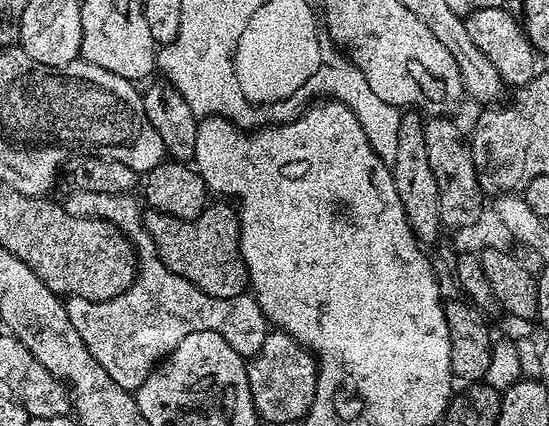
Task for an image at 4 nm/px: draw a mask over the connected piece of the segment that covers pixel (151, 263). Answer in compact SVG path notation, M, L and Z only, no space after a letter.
M74 190L64 198L65 208L72 216L104 220L120 227L133 244L138 260L134 283L120 296L103 302L89 302L86 298L70 298L66 302L68 320L72 320L72 328L80 332L80 340L88 344L88 352L96 356L96 364L100 364L120 388L137 392L140 384L148 380L155 366L176 349L180 340L197 330L211 330L224 336L224 340L243 356L260 352L268 333L268 323L260 304L249 293L213 298L184 280L184 276L176 276L176 272L162 263L156 244L152 244L152 236L148 236L142 227L143 207L134 197L133 193Z

